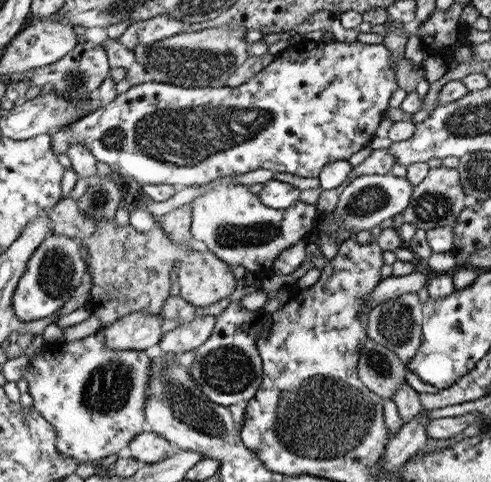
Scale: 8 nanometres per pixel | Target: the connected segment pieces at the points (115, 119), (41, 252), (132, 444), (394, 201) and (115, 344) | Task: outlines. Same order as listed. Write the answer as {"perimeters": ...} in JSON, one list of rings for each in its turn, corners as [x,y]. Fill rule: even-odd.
{"perimeters":[[[[301,39],[299,42],[287,46],[283,52],[277,52],[274,55],[273,62],[269,62],[261,72],[257,72],[253,78],[249,78],[243,84],[238,84],[237,87],[184,88],[172,86],[168,83],[150,82],[149,80],[143,84],[130,87],[123,94],[116,95],[112,102],[79,117],[64,129],[51,133],[51,151],[56,156],[59,153],[65,153],[69,149],[69,145],[78,142],[79,145],[83,145],[85,151],[91,153],[95,161],[107,164],[116,177],[122,180],[134,180],[140,185],[183,184],[185,187],[189,185],[198,186],[207,184],[213,179],[239,176],[239,174],[245,174],[245,172],[257,169],[265,169],[273,173],[285,172],[285,174],[293,174],[301,178],[316,178],[317,173],[321,171],[325,164],[337,160],[347,160],[352,154],[367,146],[374,138],[375,129],[379,121],[383,119],[384,110],[388,107],[389,97],[398,88],[397,77],[395,77],[395,71],[393,71],[393,64],[397,62],[405,62],[402,55],[391,54],[391,51],[387,51],[382,43],[361,44],[354,40],[351,43],[334,41],[326,44],[323,41],[309,42],[309,40]]],[[[48,233],[27,259],[25,270],[19,277],[13,296],[11,310],[21,322],[31,322],[54,314],[69,300],[84,273],[79,241],[63,235]]],[[[145,429],[134,436],[128,444],[130,456],[144,464],[153,464],[175,454],[177,447],[162,436]]],[[[391,172],[385,175],[363,175],[355,177],[349,182],[338,195],[337,203],[329,214],[331,224],[325,227],[323,232],[319,232],[316,238],[316,245],[323,258],[330,259],[335,256],[339,243],[334,239],[337,236],[339,226],[348,228],[350,232],[359,230],[371,230],[385,218],[392,218],[399,214],[409,204],[412,184],[406,181],[405,177],[395,177]]],[[[132,312],[118,318],[103,329],[103,342],[111,350],[144,351],[158,344],[161,338],[162,317]]]]}

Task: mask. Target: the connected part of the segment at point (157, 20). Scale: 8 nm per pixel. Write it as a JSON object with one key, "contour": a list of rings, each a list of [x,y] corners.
{"contour":[[[159,15],[149,20],[130,24],[116,40],[126,50],[132,51],[135,46],[149,46],[163,38],[169,38],[182,32],[182,23],[169,15]]]}

